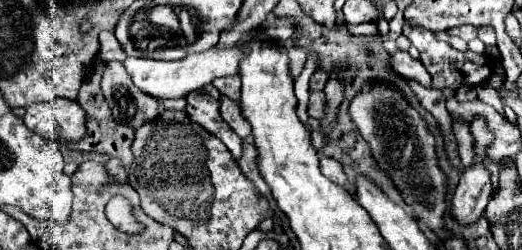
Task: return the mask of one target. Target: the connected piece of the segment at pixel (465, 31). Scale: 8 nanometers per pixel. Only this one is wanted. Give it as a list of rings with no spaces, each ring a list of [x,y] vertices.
[[[459,26],[459,28],[451,28],[449,34],[451,36],[459,36],[461,40],[469,42],[469,40],[477,38],[477,28],[473,28],[473,26]]]

